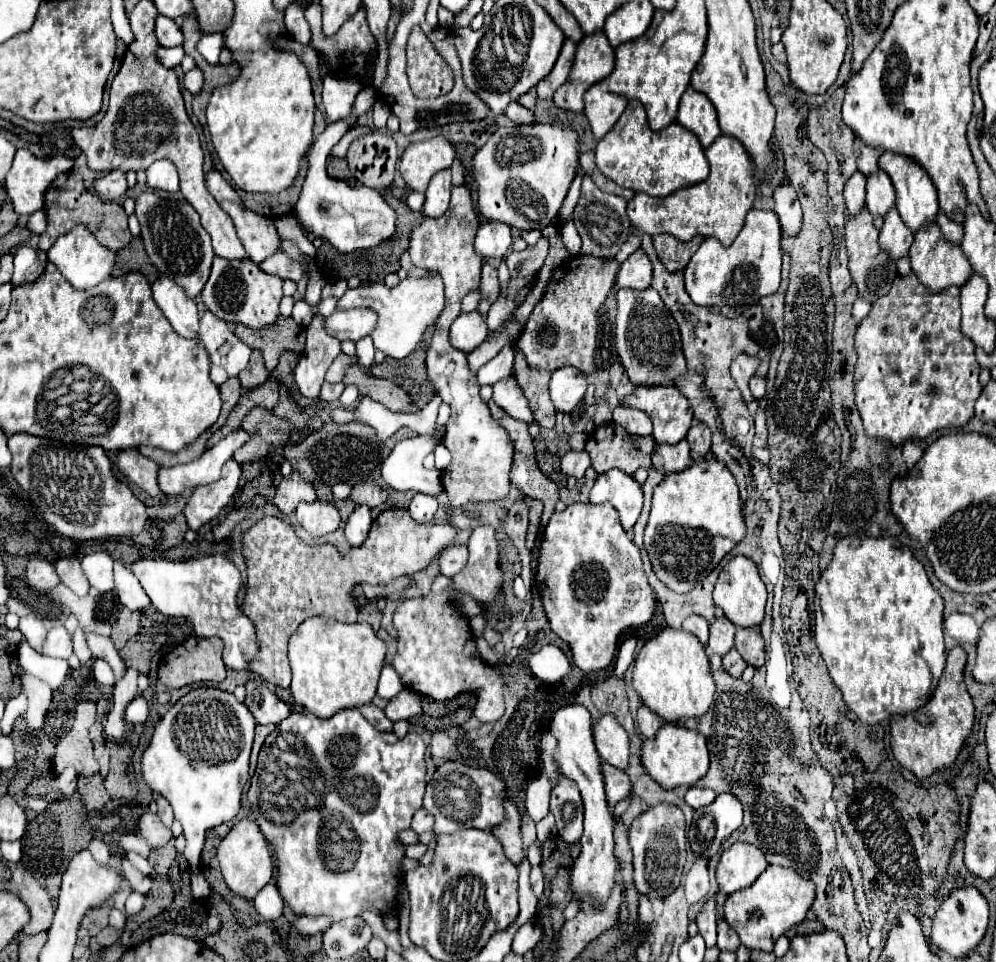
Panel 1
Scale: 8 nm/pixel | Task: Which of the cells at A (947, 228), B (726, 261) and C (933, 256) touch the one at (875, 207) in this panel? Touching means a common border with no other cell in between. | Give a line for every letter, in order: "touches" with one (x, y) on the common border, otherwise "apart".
A: apart
B: apart
C: apart

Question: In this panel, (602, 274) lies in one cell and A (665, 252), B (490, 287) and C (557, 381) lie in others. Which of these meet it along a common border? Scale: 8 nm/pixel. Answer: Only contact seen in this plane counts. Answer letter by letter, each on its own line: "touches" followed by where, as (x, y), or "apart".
A: apart
B: apart
C: touches (573, 367)

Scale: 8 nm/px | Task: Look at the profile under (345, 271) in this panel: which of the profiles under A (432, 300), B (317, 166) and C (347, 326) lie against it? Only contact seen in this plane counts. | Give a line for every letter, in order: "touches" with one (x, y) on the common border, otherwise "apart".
A: touches (372, 282)
B: touches (378, 243)
C: apart

